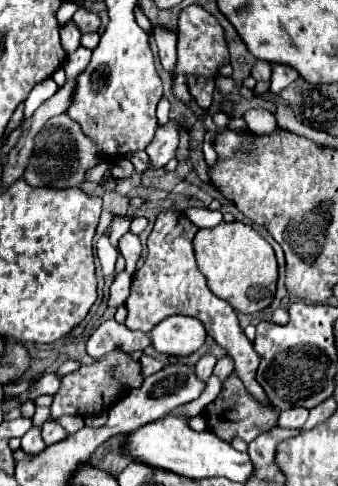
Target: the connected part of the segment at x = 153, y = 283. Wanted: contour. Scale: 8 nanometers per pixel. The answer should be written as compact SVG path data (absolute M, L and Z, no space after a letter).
M168 210L158 214L156 224L152 234L148 236L148 256L132 276L132 288L130 296L126 300L128 308L128 318L126 326L130 330L140 330L140 332L150 332L160 320L172 314L184 314L184 316L194 316L198 318L208 336L214 338L214 342L226 350L226 354L234 360L234 374L244 382L246 390L266 408L272 408L262 386L256 382L256 370L260 364L258 354L252 348L252 342L244 336L238 316L234 308L216 298L210 288L206 286L206 278L200 274L196 260L194 260L194 250L192 250L192 238L198 232L198 228L184 216L184 212Z

